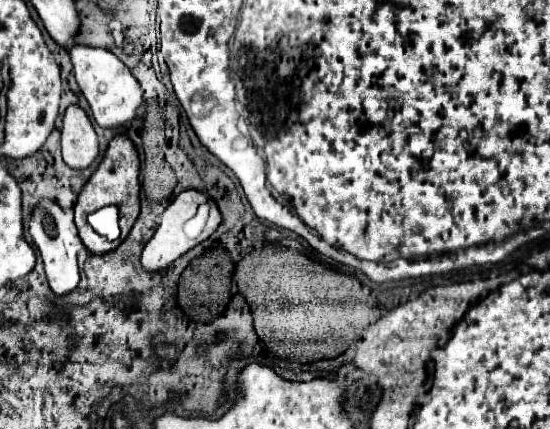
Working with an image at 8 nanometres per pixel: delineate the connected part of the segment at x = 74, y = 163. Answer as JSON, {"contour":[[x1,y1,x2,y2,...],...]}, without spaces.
{"contour":[[77,104,69,106,65,112,61,146,63,146,65,164,75,170,83,170,91,166,99,154,95,128,87,118,87,114]]}

